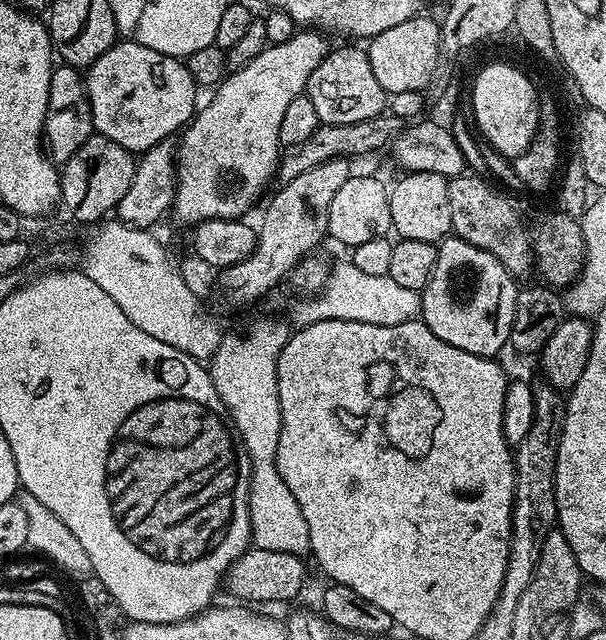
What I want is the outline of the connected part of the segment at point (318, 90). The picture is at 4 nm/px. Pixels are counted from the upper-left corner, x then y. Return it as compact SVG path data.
M346 43L343 49L331 48L326 57L312 71L306 84L305 96L312 99L312 107L316 107L319 122L324 125L347 125L360 123L379 116L387 108L388 95L384 87L376 80L372 72L372 63L368 59L366 49L353 49L353 44Z

